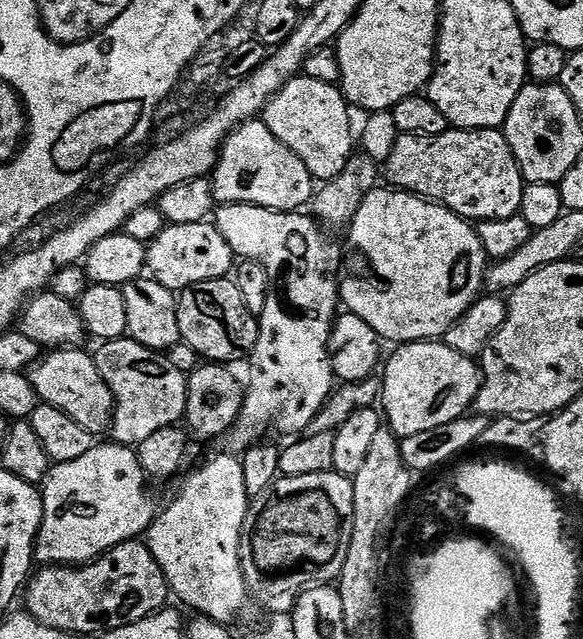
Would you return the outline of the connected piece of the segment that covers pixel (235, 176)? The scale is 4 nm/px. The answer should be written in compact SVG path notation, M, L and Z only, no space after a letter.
M262 121L244 123L230 132L213 167L212 186L215 200L222 205L247 203L295 213L301 212L316 192L316 180L308 173L304 161L289 151Z

